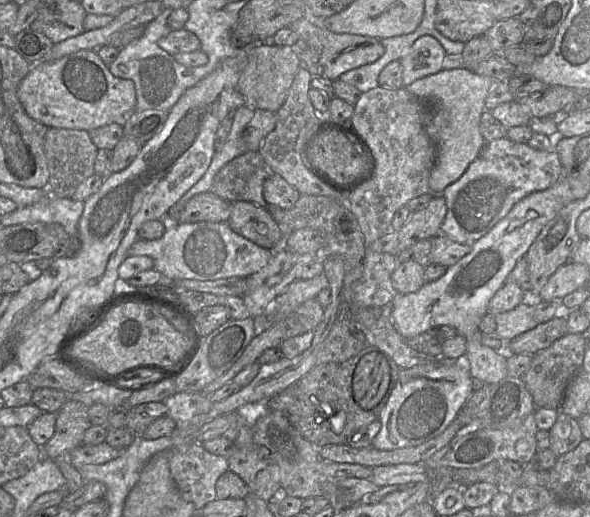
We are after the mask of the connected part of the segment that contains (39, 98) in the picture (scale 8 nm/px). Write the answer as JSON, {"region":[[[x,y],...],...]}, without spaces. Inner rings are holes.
{"region":[[[80,50],[58,60],[32,64],[18,87],[17,95],[27,115],[48,128],[91,131],[111,123],[122,123],[136,106],[134,82],[114,76],[95,50]]]}

